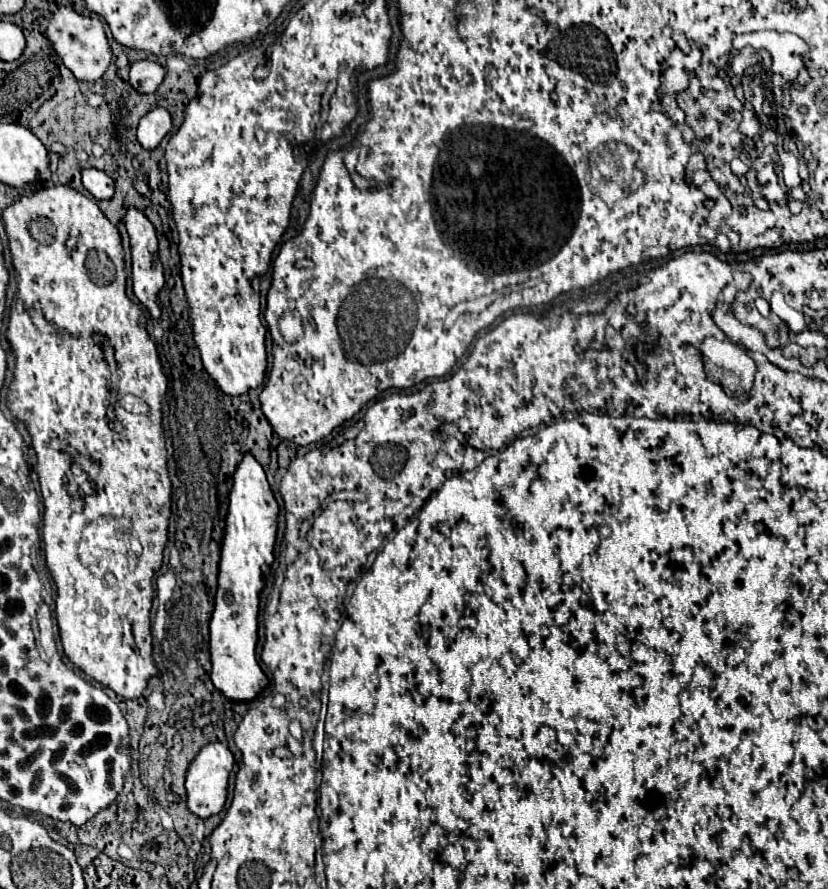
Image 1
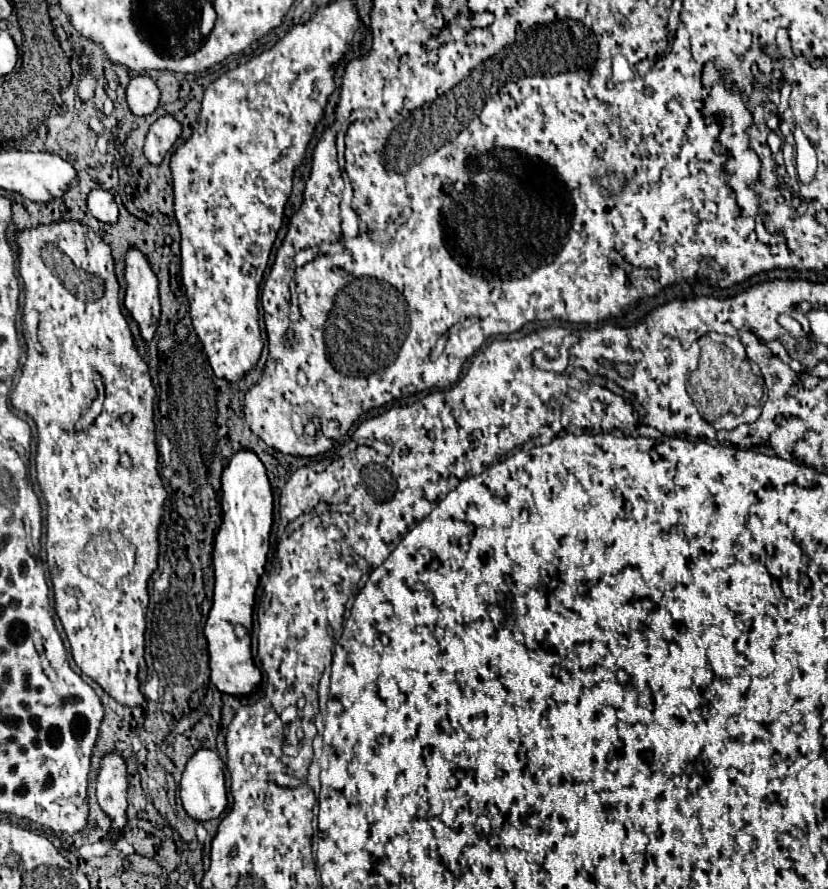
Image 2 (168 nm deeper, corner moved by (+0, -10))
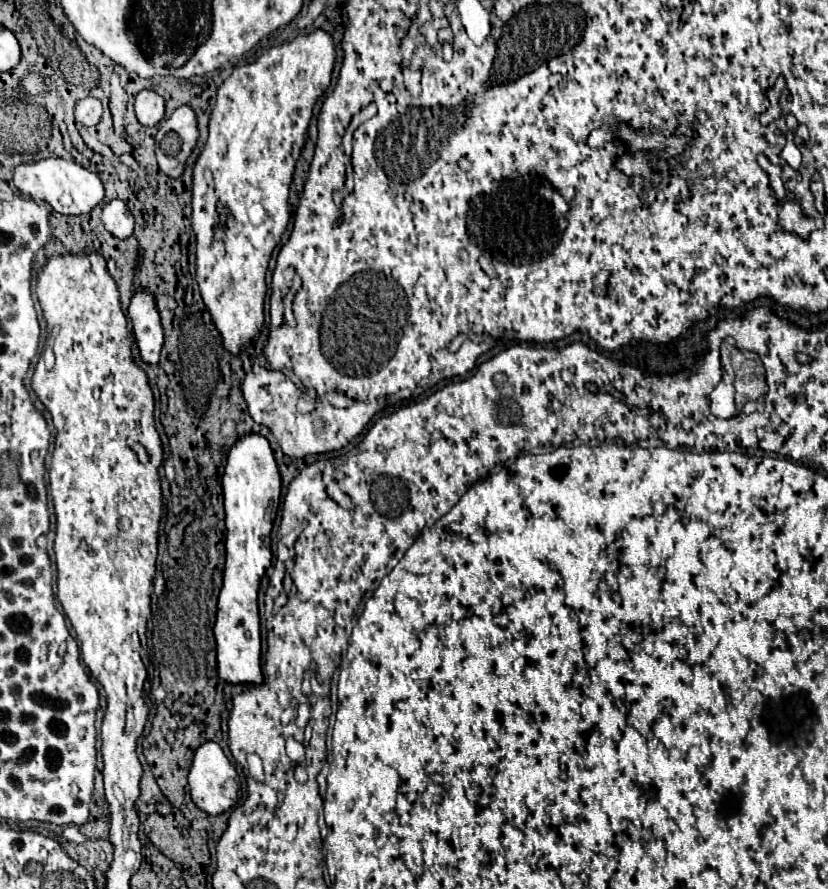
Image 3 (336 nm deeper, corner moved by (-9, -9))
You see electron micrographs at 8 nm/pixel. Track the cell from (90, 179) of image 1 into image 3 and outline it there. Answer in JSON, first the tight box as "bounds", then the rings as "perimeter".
{"bounds":[102,200,134,240],"perimeter":[[[112,200],[102,206],[102,222],[104,222],[106,230],[118,240],[132,236],[134,216],[130,214],[128,206],[122,200]]]}

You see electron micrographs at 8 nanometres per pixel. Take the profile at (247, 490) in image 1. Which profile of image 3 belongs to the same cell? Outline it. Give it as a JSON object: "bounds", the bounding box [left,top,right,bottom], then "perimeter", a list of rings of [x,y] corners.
{"bounds":[214,432,280,684],"perimeter":[[[250,432],[236,440],[236,444],[228,452],[224,476],[222,476],[225,511],[225,567],[224,586],[218,596],[218,612],[214,624],[216,636],[216,652],[218,652],[218,676],[230,684],[262,684],[262,666],[260,666],[260,616],[258,616],[258,586],[260,580],[270,566],[272,550],[270,550],[270,532],[278,512],[280,502],[280,474],[272,454],[268,440],[262,434]]]}

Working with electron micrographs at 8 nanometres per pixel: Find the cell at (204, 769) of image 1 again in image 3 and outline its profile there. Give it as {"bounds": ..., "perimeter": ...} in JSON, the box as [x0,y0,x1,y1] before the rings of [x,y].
{"bounds":[188,742,236,814],"perimeter":[[[204,742],[194,754],[188,774],[190,794],[196,806],[208,814],[222,814],[230,810],[236,800],[224,794],[228,778],[236,778],[236,768],[216,742]]]}

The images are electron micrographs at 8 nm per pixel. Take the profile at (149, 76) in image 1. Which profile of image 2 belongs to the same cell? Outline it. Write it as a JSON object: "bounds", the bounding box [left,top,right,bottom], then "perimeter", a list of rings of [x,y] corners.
{"bounds":[127,75,159,115],"perimeter":[[[137,75],[127,87],[127,103],[135,115],[149,115],[159,105],[159,87],[147,75]]]}

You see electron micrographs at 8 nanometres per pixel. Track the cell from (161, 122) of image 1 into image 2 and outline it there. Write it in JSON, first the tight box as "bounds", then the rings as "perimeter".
{"bounds":[145,117,181,165],"perimeter":[[[159,117],[147,133],[145,139],[145,157],[149,159],[149,163],[159,165],[165,157],[165,153],[173,147],[173,143],[179,139],[181,135],[181,125],[171,117]]]}

